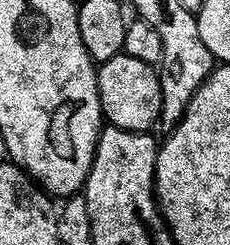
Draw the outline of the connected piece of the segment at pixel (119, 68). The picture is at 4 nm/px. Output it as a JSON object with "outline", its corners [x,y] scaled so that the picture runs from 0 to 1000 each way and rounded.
{"outline":[[[530,212],[491,241],[443,253],[426,269],[413,318],[448,490],[461,506],[600,543],[678,522],[691,461],[704,453],[700,339],[678,269],[613,257],[613,241],[578,241],[578,224]]]}

